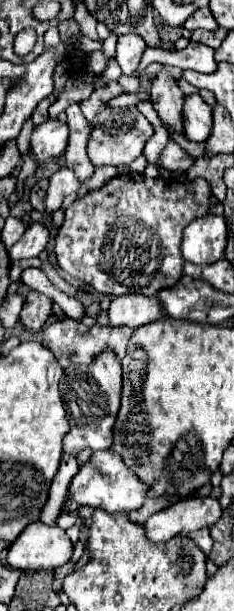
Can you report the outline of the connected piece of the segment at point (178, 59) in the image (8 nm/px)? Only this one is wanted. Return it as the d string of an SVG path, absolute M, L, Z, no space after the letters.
M189 42L189 46L185 50L161 50L161 48L147 48L141 60L141 66L153 64L153 62L161 62L161 64L169 64L169 66L177 66L181 70L195 70L201 74L209 74L217 70L217 62L213 58L213 48L201 44L201 42Z

